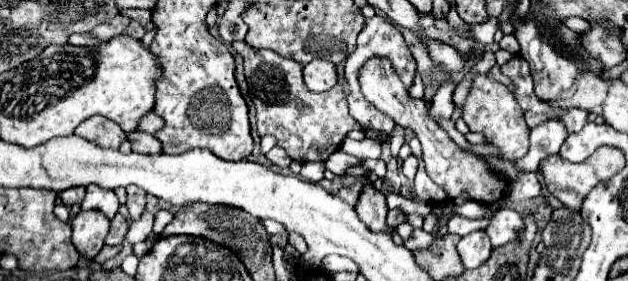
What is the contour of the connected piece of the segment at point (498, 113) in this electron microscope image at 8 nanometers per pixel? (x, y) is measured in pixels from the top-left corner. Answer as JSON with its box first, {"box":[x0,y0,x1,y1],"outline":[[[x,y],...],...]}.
{"box":[463,75,529,161],"outline":[[[477,75],[473,89],[463,105],[463,121],[471,131],[483,133],[487,143],[495,145],[501,151],[503,159],[517,161],[529,151],[529,127],[523,119],[523,109],[515,101],[513,93],[503,85],[491,79],[489,75]]]}

